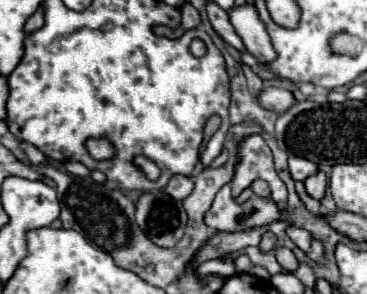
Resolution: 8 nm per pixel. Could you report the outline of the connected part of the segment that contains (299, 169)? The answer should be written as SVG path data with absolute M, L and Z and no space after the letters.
M291 156L289 158L289 172L295 180L307 180L309 176L319 172L319 166L311 160L305 160L301 156Z

